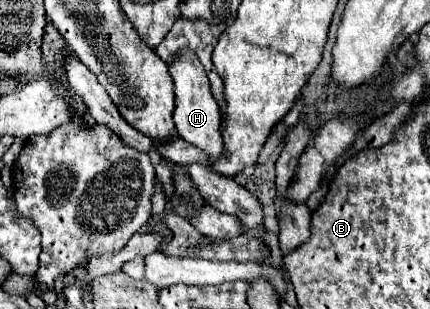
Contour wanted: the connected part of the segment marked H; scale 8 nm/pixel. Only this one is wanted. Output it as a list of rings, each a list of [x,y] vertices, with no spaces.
[[[182,50],[174,62],[168,64],[168,72],[174,80],[174,92],[176,92],[176,110],[174,110],[174,124],[178,130],[178,136],[186,142],[202,148],[210,162],[214,162],[222,154],[222,134],[220,134],[220,108],[212,96],[210,82],[206,78],[206,72],[202,70],[202,64],[198,62],[198,56],[190,50]]]

